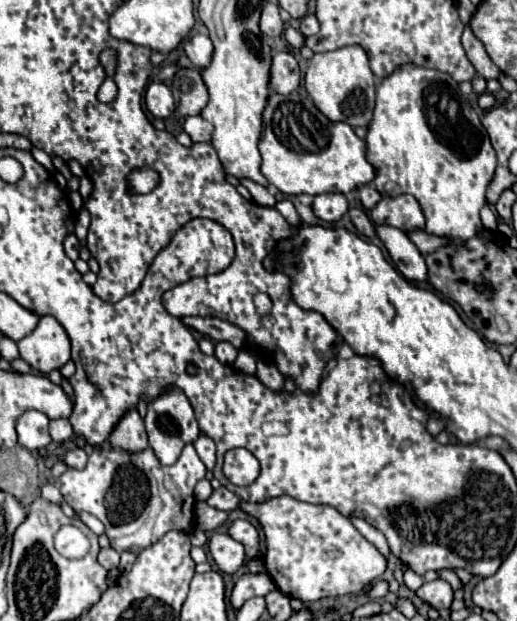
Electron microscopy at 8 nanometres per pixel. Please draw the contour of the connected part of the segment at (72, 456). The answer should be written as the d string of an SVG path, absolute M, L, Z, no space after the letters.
M76 447L76 449L72 449L72 451L68 451L68 453L64 455L64 463L66 463L68 467L72 467L72 469L86 467L86 461L88 461L88 455L86 455L86 451L80 449L80 447Z

